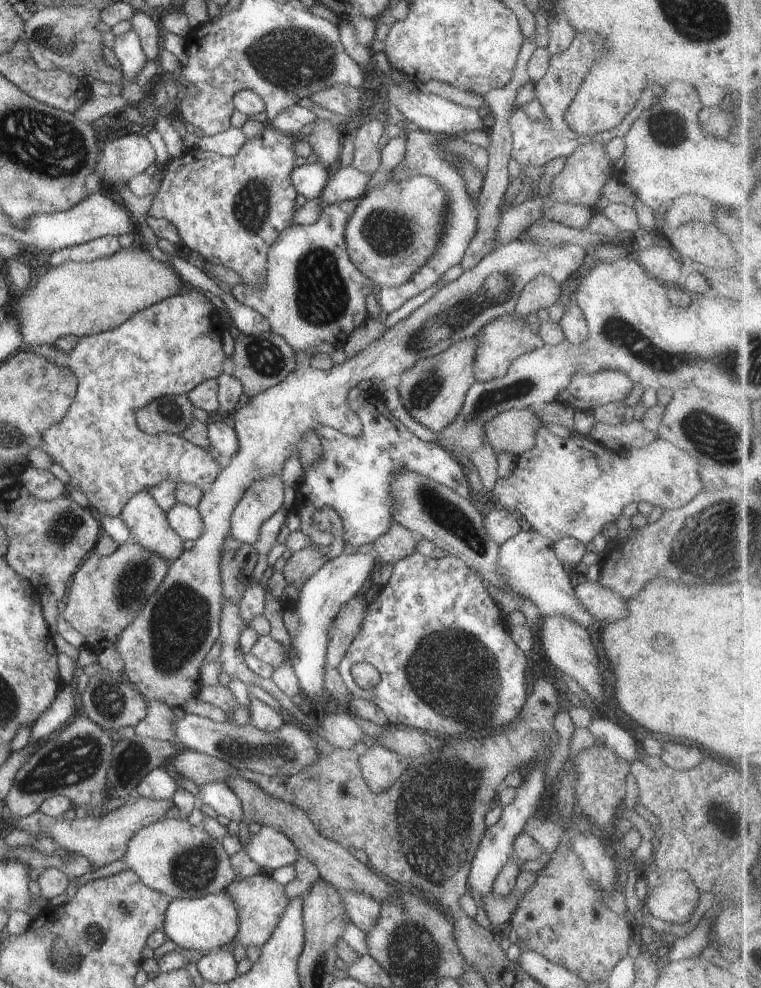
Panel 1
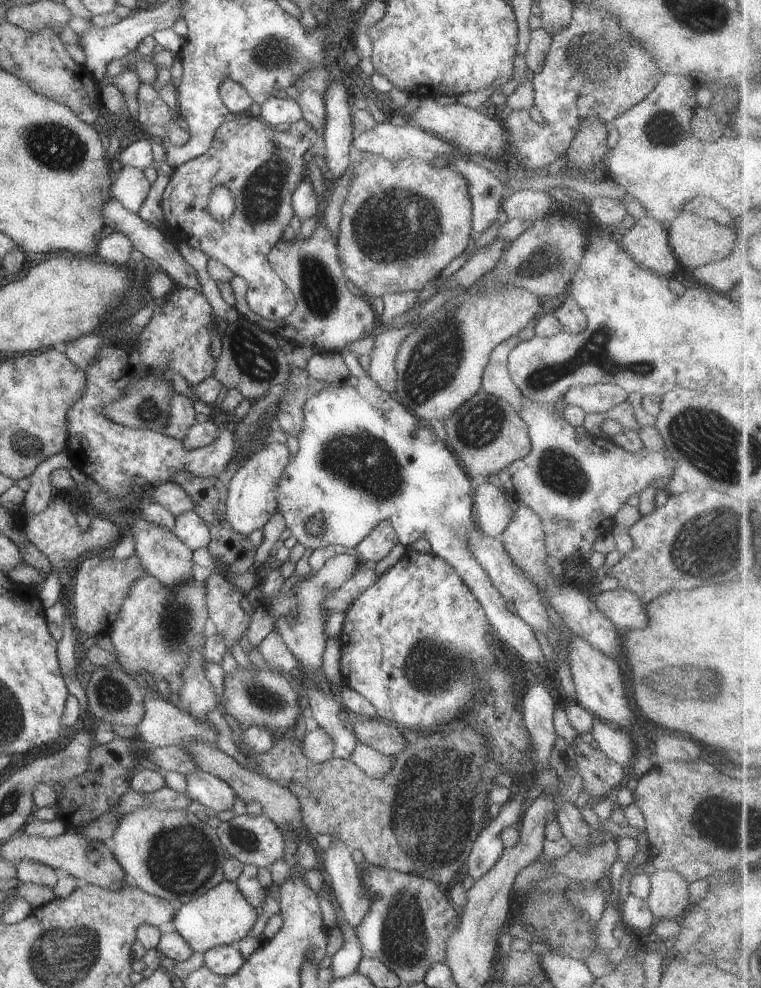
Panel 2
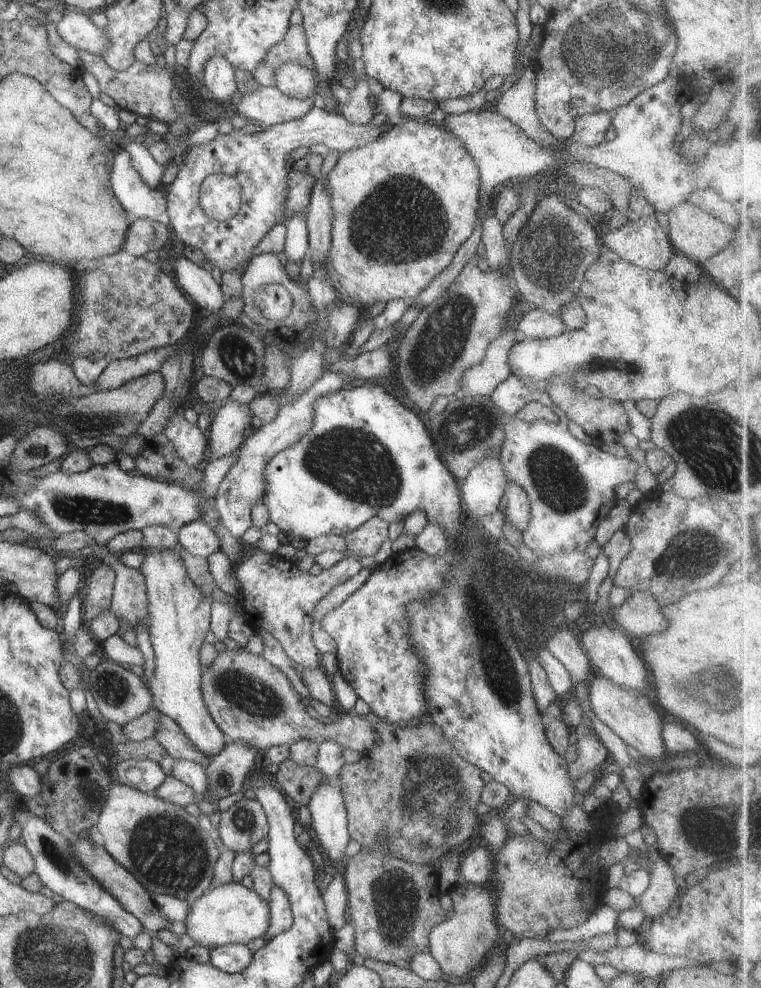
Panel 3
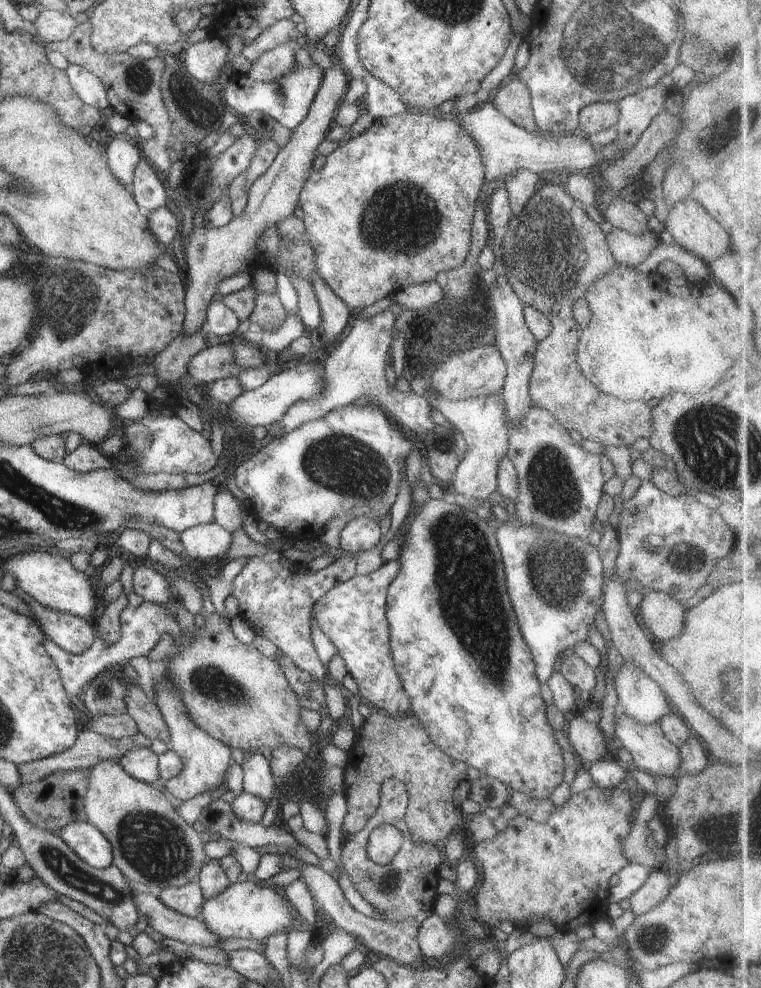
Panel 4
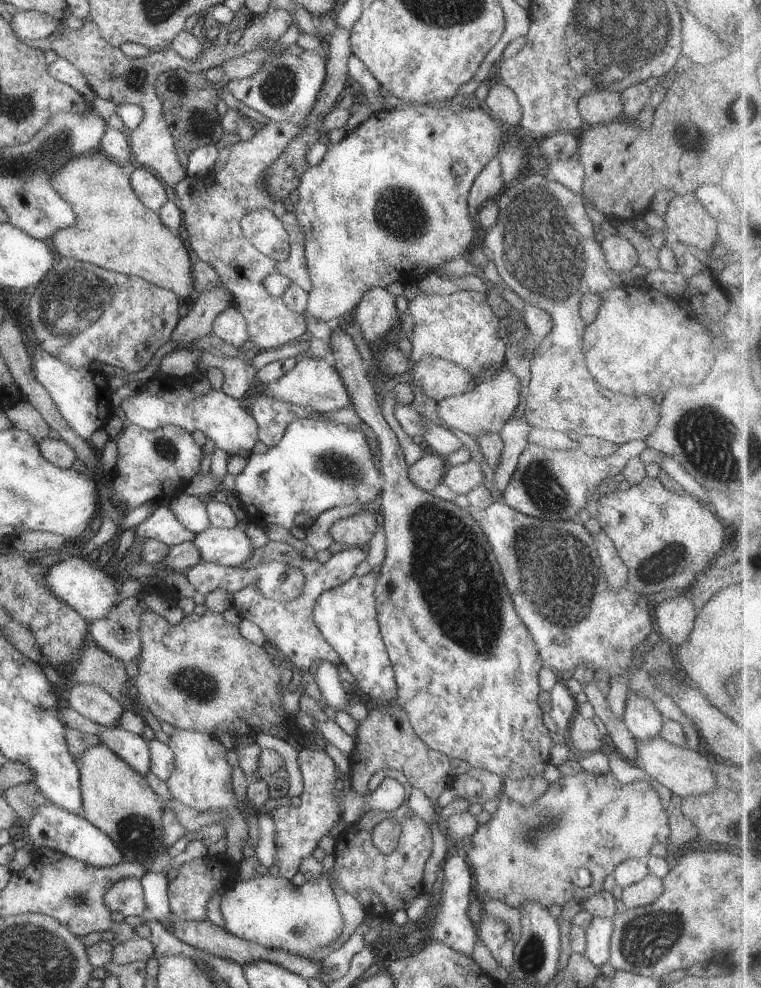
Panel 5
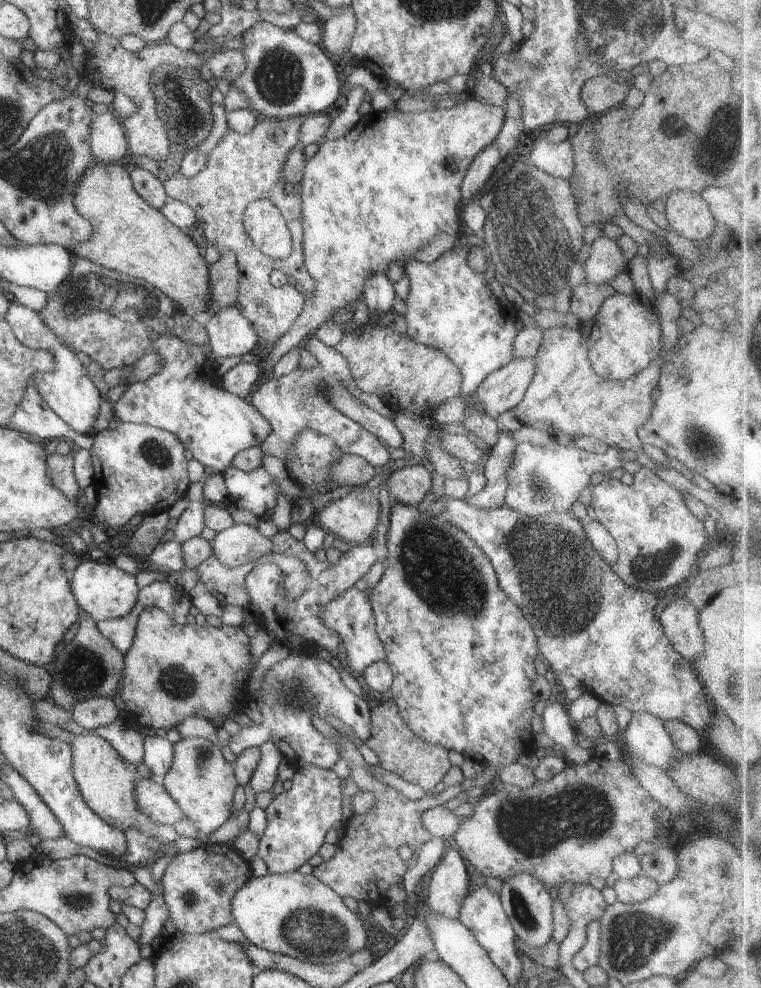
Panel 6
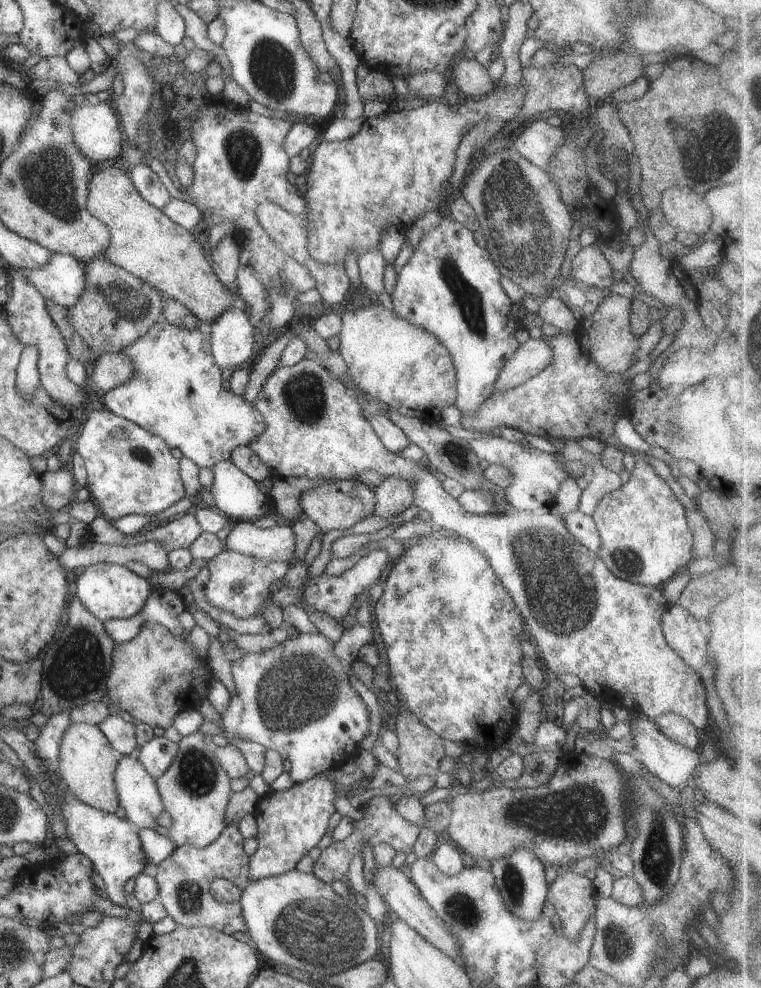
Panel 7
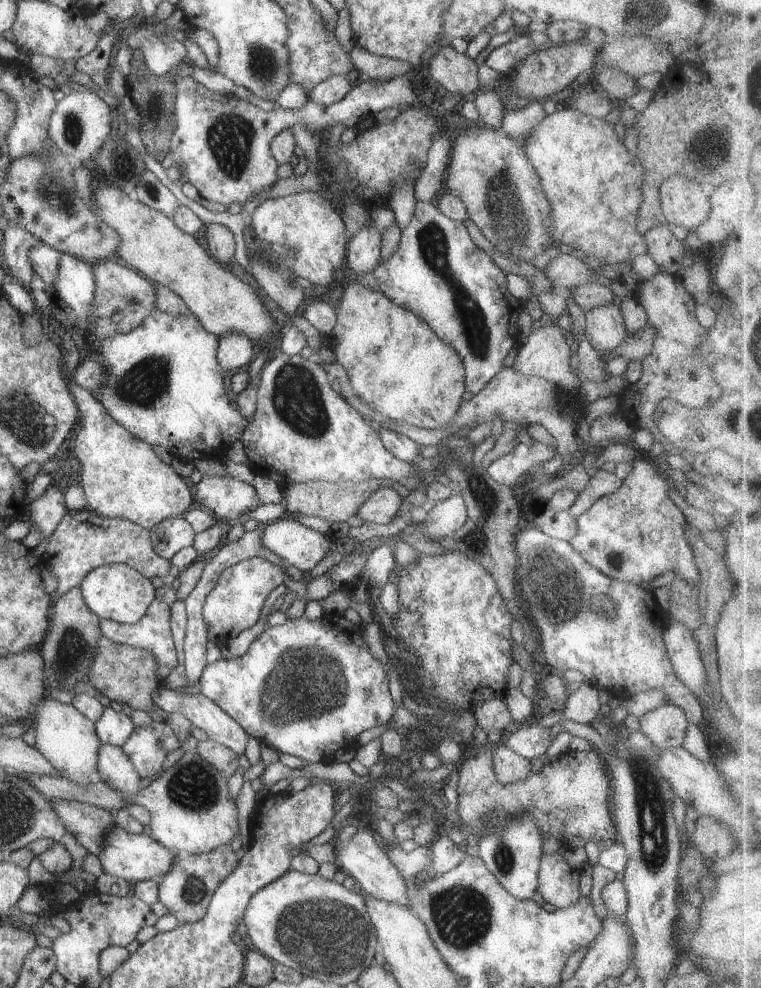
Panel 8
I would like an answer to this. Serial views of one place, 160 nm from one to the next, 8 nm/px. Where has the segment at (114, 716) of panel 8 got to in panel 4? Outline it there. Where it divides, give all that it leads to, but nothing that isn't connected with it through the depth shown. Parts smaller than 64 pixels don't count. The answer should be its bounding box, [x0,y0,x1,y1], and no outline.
[118,747,161,785]

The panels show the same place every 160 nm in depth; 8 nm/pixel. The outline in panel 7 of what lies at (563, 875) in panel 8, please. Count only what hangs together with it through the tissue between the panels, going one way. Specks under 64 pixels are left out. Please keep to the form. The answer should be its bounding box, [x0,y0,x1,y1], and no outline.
[548,870,595,941]

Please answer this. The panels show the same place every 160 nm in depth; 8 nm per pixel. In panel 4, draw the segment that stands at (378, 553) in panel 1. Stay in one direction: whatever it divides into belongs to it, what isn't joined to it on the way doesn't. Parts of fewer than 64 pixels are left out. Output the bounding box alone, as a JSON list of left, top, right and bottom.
[339,517,384,556]

